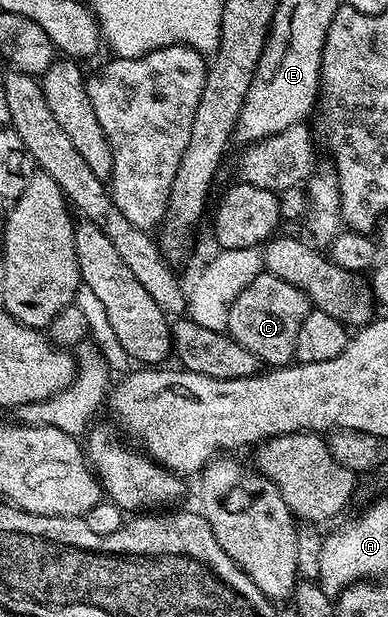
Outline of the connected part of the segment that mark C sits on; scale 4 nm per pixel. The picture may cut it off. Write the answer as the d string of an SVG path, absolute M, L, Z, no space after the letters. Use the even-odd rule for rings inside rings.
M263 271L256 279L252 279L252 283L248 283L248 287L244 287L244 291L240 291L240 295L232 303L226 332L236 343L240 343L240 347L248 347L248 351L252 351L252 355L256 355L263 366L289 365L295 360L296 335L300 335L300 325L310 314L311 308L310 300L306 298L304 291L292 287L292 283L284 283L284 279L276 275Z

